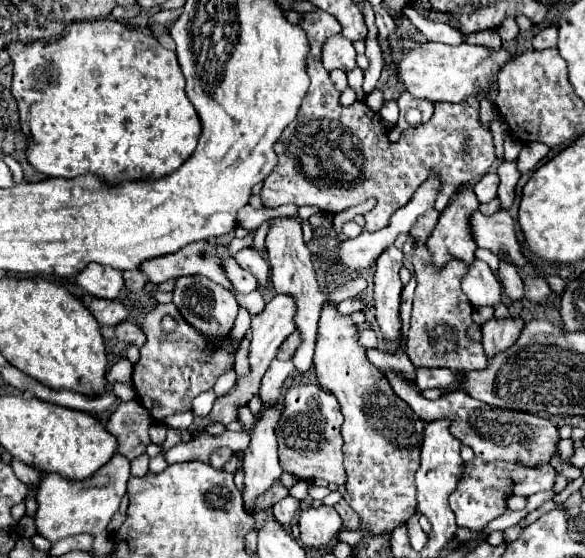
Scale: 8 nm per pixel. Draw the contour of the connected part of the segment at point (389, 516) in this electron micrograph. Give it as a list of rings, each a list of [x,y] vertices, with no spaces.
[[[325,303],[319,319],[319,335],[315,347],[315,375],[323,389],[333,393],[341,405],[341,413],[345,415],[345,423],[341,427],[341,435],[345,439],[345,471],[347,471],[347,491],[343,499],[351,505],[355,513],[361,517],[363,529],[371,529],[375,535],[391,533],[395,527],[403,525],[417,509],[415,499],[415,471],[419,469],[419,447],[423,443],[423,421],[411,411],[403,399],[391,391],[385,375],[373,367],[365,355],[365,347],[359,345],[357,325],[349,315],[339,315],[337,305]]]

